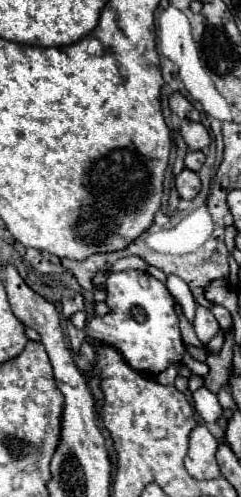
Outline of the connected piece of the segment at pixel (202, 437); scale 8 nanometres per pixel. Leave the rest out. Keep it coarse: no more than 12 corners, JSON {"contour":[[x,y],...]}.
{"contour":[[205,424],[189,434],[187,472],[197,480],[219,478],[217,440]]}

